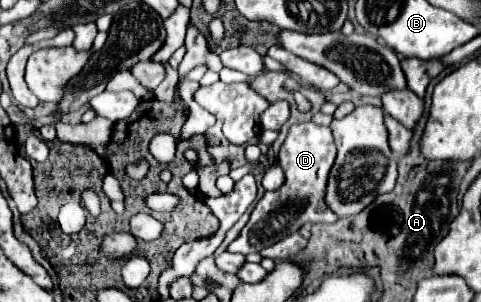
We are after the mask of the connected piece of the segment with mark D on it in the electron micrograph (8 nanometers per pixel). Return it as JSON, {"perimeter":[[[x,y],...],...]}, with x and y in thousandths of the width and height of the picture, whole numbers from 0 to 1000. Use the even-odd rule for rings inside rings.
{"perimeter":[[[649,401],[607,414],[578,507],[578,533],[595,573],[595,606],[578,632],[549,639],[549,652],[532,672],[520,732],[470,831],[503,844],[536,838],[549,818],[578,805],[586,785],[620,765],[636,738],[699,738],[703,719],[678,685],[678,672],[669,672],[669,646],[678,632],[678,573],[686,573],[694,520],[699,480],[686,421],[665,421]]]}

